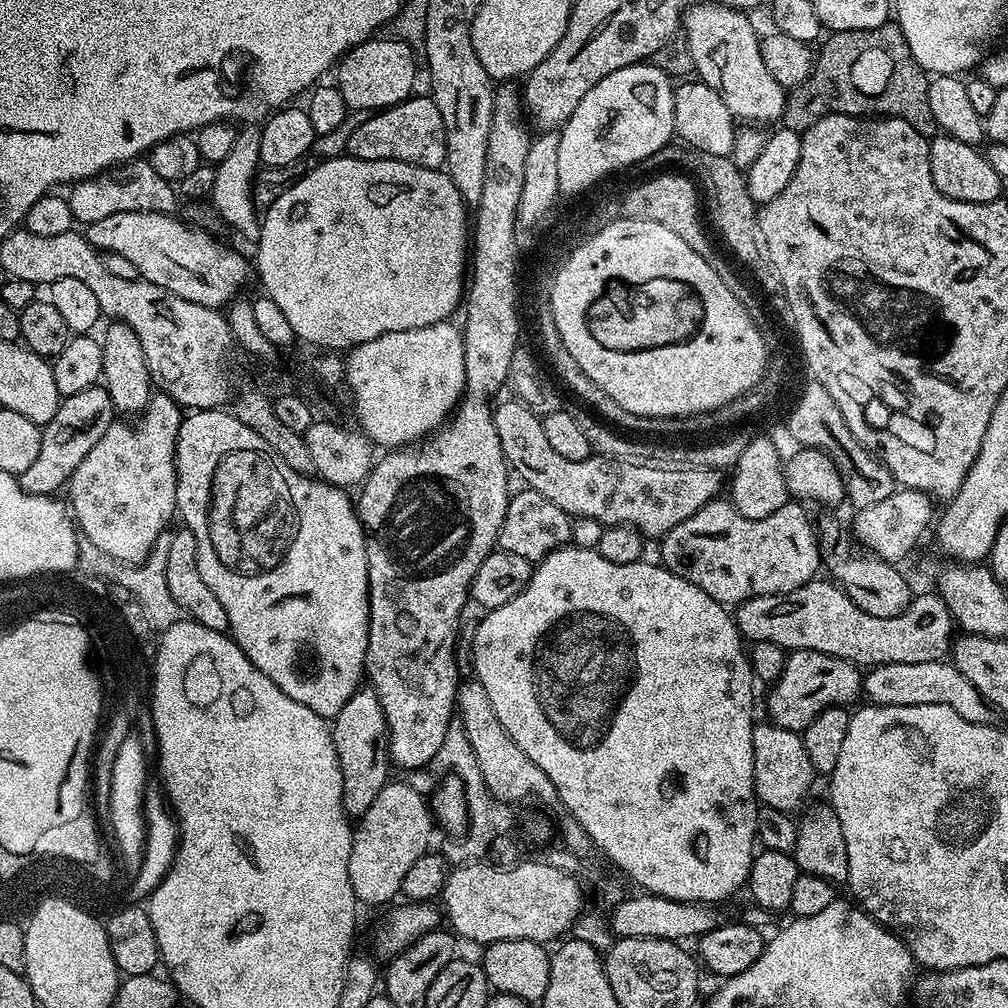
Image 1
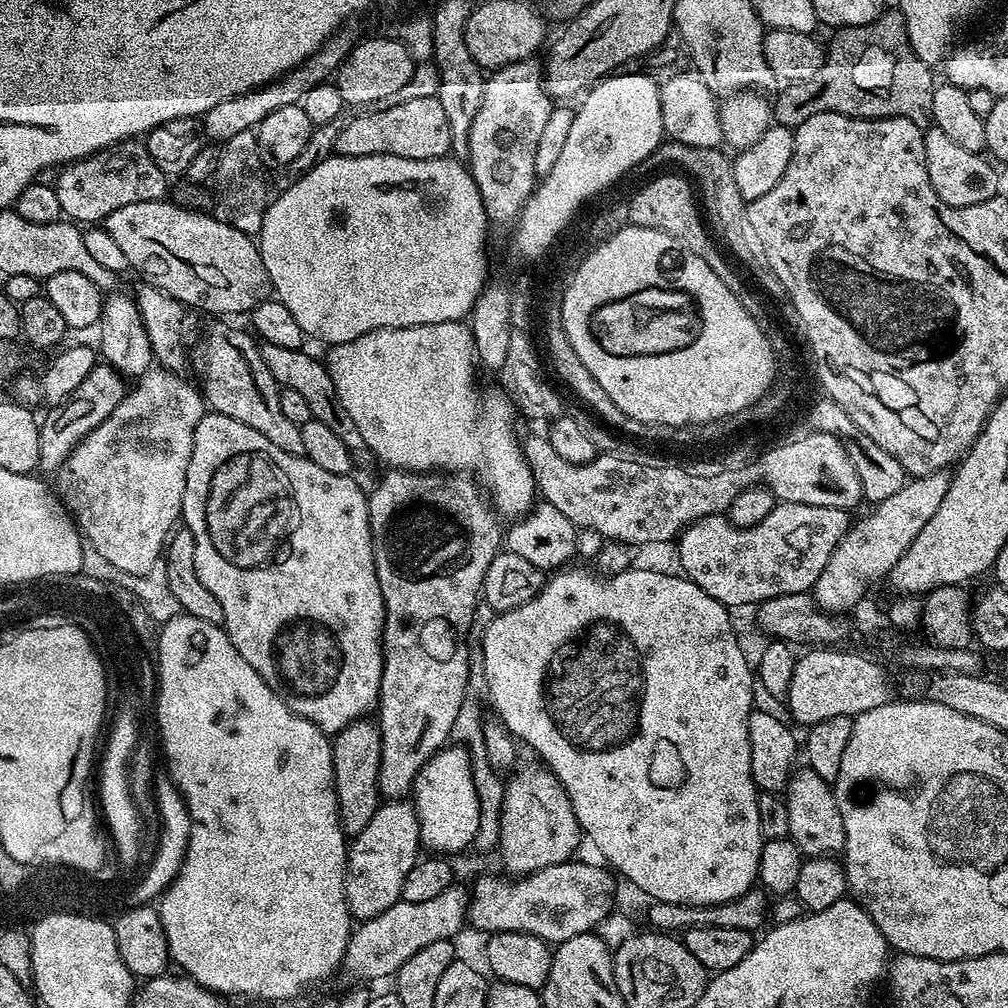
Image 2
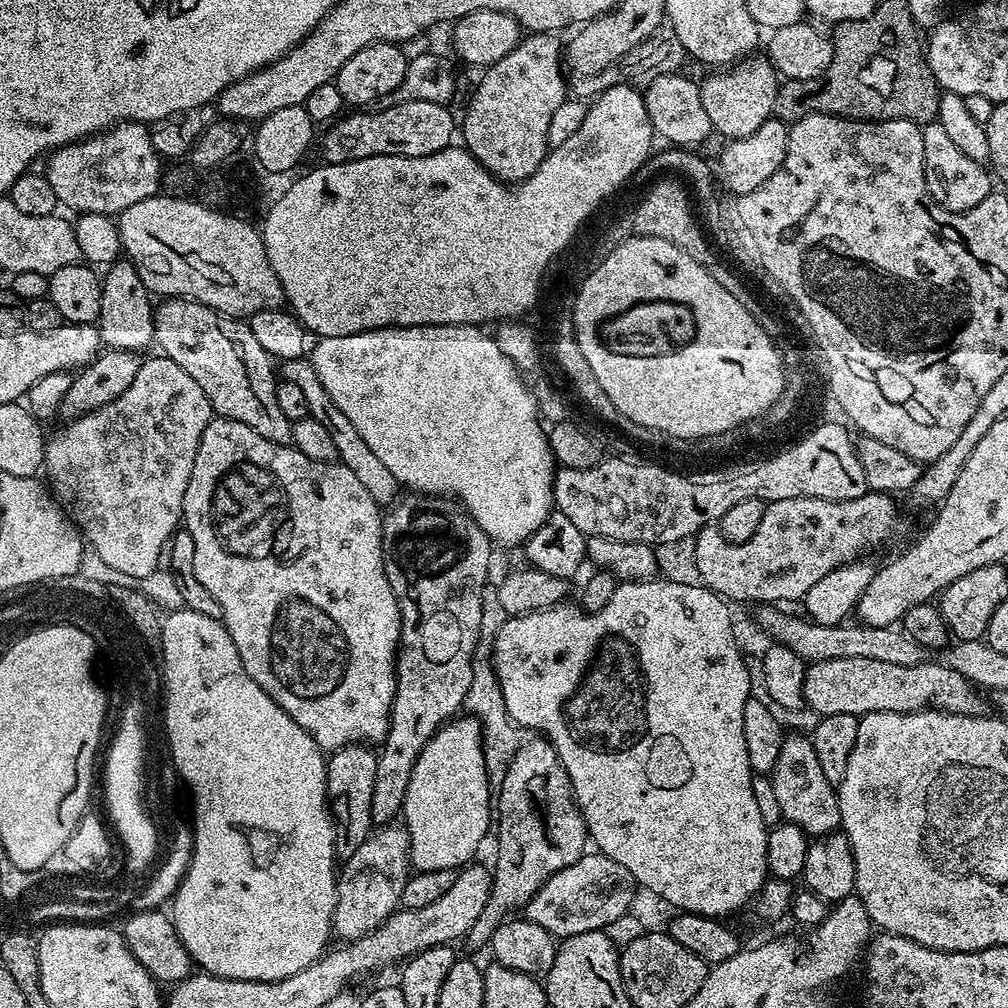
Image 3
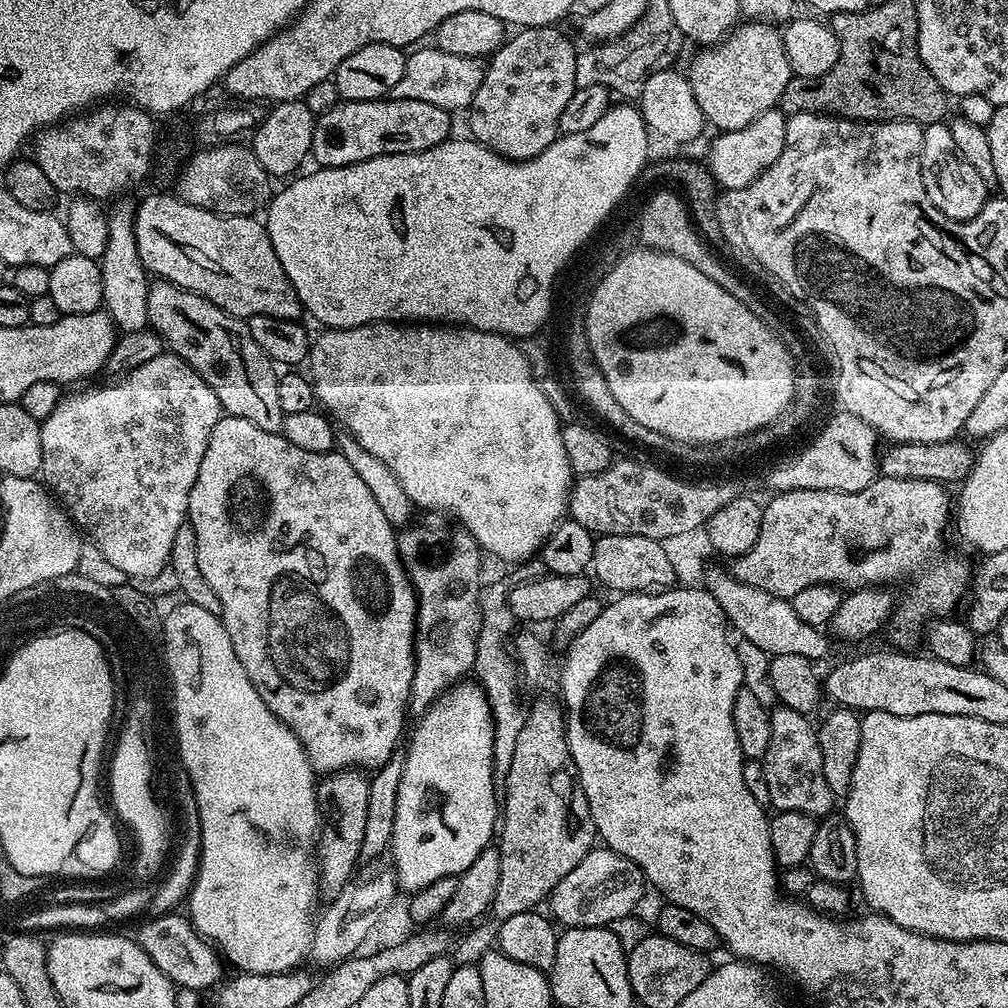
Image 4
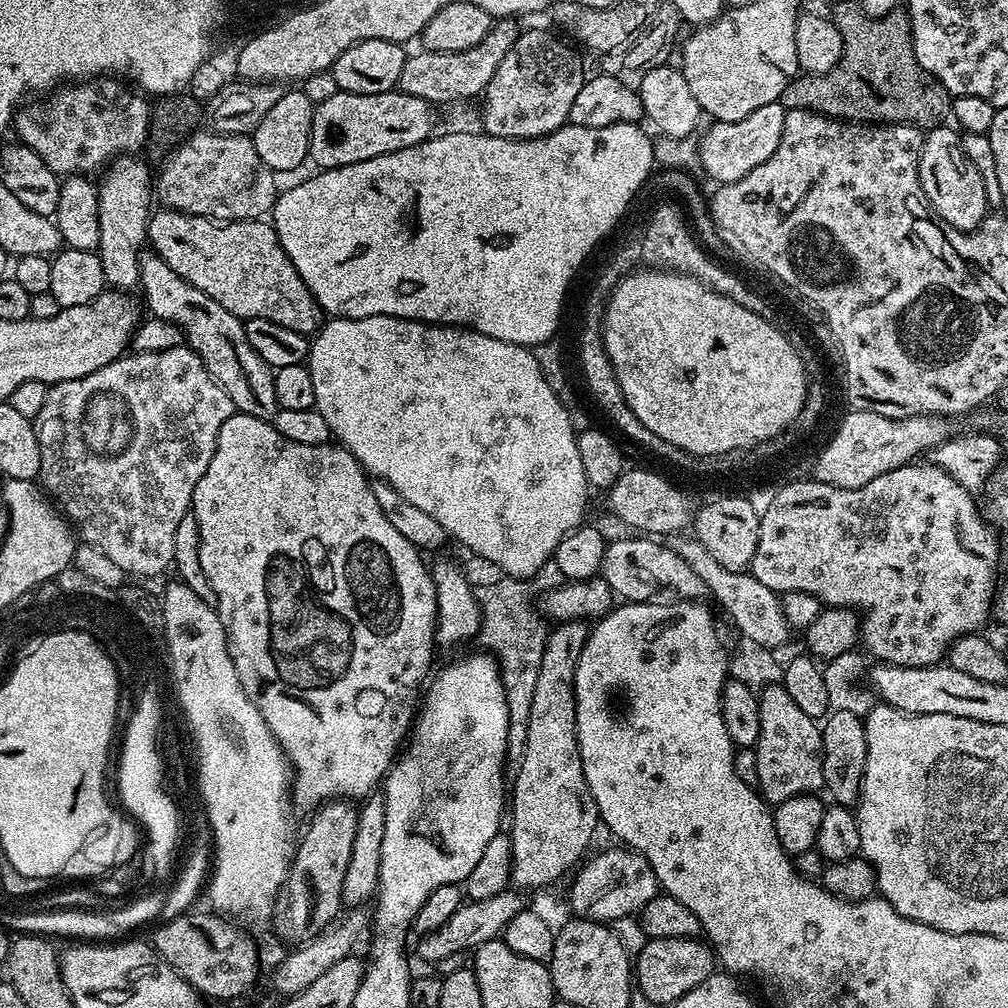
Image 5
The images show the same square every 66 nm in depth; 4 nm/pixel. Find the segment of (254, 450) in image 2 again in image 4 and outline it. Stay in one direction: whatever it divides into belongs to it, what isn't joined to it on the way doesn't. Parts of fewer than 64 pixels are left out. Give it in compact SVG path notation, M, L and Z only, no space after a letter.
M224 414L221 415L218 426L214 426L214 434L210 434L206 454L202 454L202 466L198 466L198 478L194 478L194 486L190 490L187 523L194 526L194 538L198 538L198 570L202 570L202 578L210 582L210 590L218 594L218 602L222 602L219 617L226 626L226 634L230 634L230 642L234 642L234 654L238 654L238 662L242 662L242 670L246 670L254 690L262 694L262 702L266 702L268 709L300 739L302 746L308 751L308 759L311 760L313 769L320 774L331 774L342 772L346 768L375 770L385 764L401 747L400 735L404 732L404 719L409 719L410 716L408 699L414 682L414 666L416 665L416 592L412 589L411 582L408 581L408 573L405 572L404 565L400 562L400 552L396 549L397 529L393 528L390 522L386 522L386 514L382 514L378 502L370 494L370 489L362 483L362 478L358 478L358 470L352 469L350 462L346 462L346 458L342 458L340 452L333 450L314 454L311 450L302 450L294 446L294 442L287 440L280 432L258 430L258 426L254 426L254 422L246 422L246 418Z

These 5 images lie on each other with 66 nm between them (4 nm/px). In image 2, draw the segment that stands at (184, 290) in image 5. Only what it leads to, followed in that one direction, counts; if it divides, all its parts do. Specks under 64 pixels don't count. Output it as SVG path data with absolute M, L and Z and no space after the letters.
M212 322L204 337L203 332L199 337L196 368L200 371L199 383L207 407L226 418L234 418L234 422L242 422L242 426L250 426L250 430L258 430L258 434L270 438L270 442L274 442L278 450L286 450L286 454L304 455L300 425L289 422L286 414L282 414L282 406L278 406L281 385L276 383L274 374L266 370L260 344L247 331L244 333L228 324L231 323Z

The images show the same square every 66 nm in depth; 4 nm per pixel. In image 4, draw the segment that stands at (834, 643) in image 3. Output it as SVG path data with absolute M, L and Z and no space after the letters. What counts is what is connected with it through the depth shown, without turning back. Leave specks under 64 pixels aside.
M714 567L707 569L703 585L718 602L718 606L722 607L729 625L735 631L737 629L743 639L753 642L769 656L799 654L810 661L820 662L820 659L831 652L831 637L825 631L808 626L798 618L789 599L770 594L769 591L758 590L757 587L743 583L729 571Z

